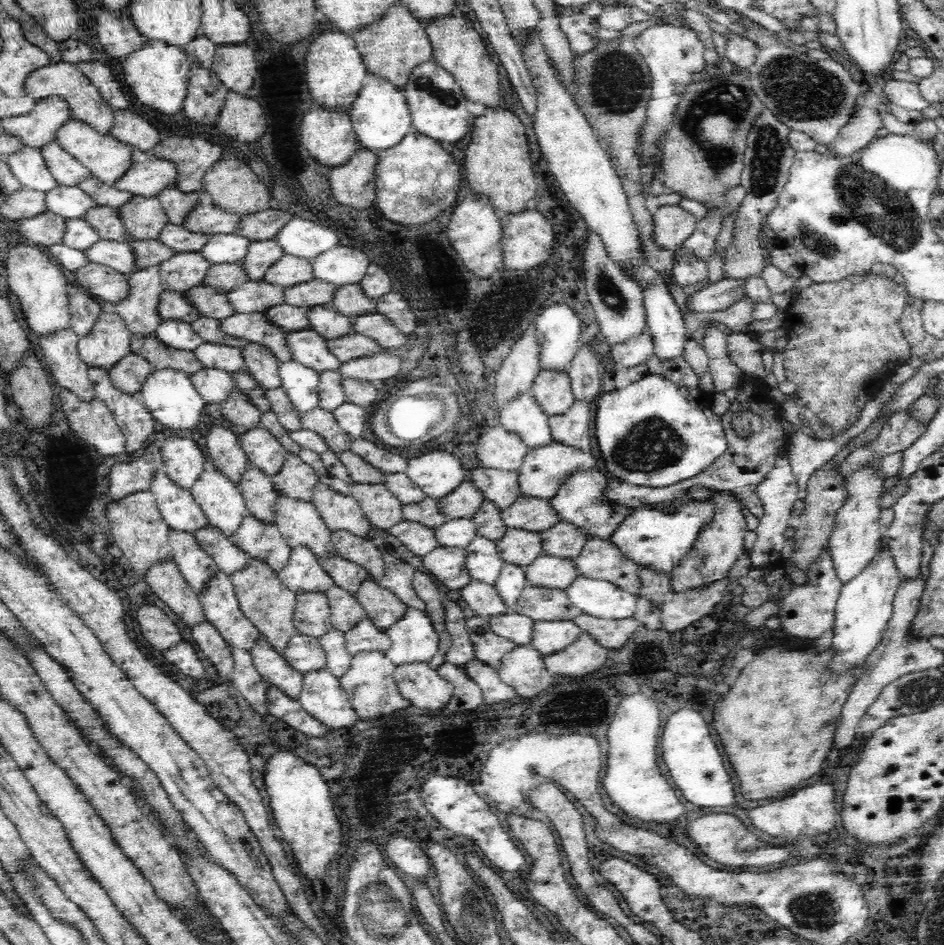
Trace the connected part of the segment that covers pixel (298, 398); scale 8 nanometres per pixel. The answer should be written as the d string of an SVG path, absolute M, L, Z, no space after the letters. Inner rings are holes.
M296 361L280 363L279 375L282 388L292 401L296 412L303 415L318 407L319 372Z

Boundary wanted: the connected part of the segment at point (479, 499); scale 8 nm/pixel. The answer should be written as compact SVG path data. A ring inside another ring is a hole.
M466 480L458 485L453 492L440 499L438 507L441 512L447 514L447 518L450 520L472 519L484 501L482 492L472 485L472 481Z

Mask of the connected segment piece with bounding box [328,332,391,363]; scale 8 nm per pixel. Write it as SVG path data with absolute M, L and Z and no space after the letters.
M354 332L331 339L328 341L328 349L339 358L340 363L350 362L355 358L372 356L377 352L391 351L378 346L378 343L369 336Z

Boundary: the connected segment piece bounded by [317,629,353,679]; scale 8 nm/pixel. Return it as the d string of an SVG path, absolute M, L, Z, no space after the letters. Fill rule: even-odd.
M331 629L317 639L326 655L326 666L336 678L344 676L351 666L353 656L345 648L345 633Z

